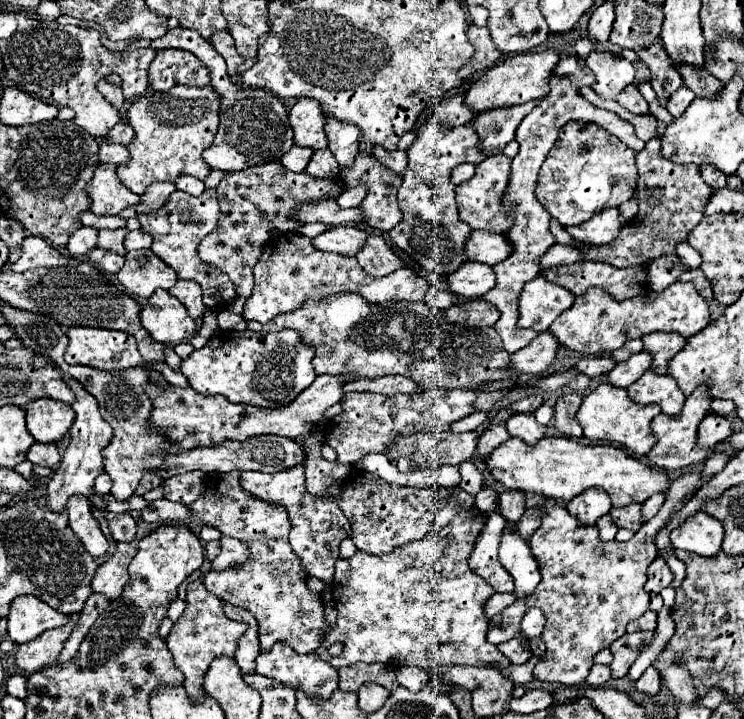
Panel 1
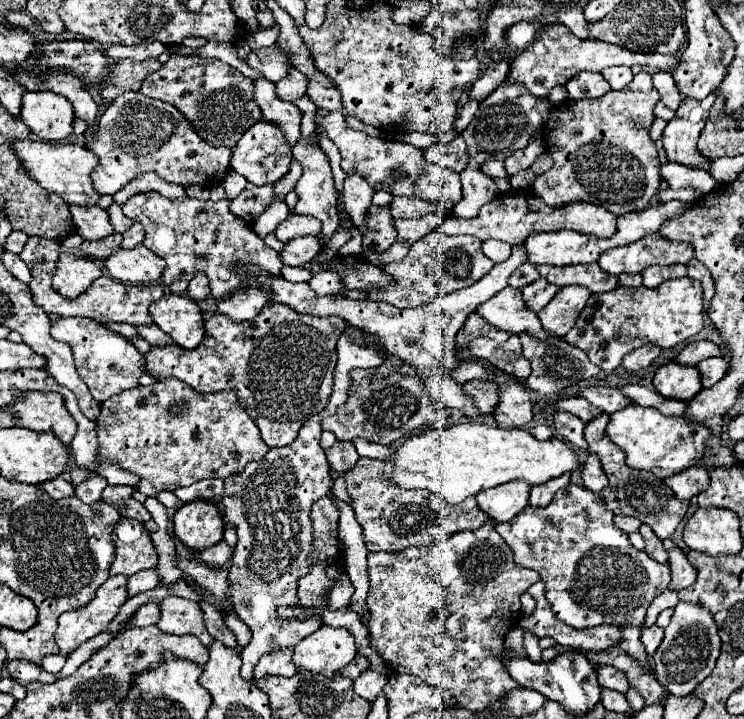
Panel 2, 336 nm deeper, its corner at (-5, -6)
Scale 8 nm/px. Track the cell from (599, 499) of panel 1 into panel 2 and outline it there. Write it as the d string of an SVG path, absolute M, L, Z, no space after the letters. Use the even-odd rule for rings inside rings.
M588 455L582 467L582 479L584 479L584 487L588 487L594 493L600 493L608 485L608 477L602 471L602 463L598 455Z

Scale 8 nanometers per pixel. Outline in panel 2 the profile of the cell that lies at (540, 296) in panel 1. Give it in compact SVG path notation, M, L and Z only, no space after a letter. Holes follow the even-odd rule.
M570 285L560 289L558 295L538 313L544 331L564 337L578 321L580 311L584 309L588 297L590 291L580 285Z

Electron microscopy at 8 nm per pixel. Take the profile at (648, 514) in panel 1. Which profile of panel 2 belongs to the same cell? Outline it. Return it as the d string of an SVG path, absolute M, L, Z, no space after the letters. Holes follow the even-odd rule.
M702 465L690 467L678 475L672 475L670 479L664 479L664 483L674 491L678 499L692 499L700 491L704 491L710 483L708 469Z

